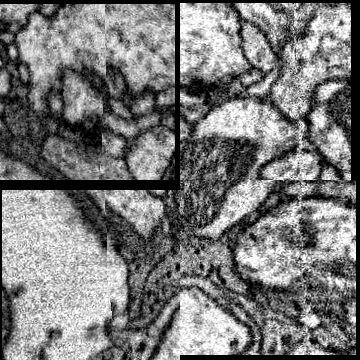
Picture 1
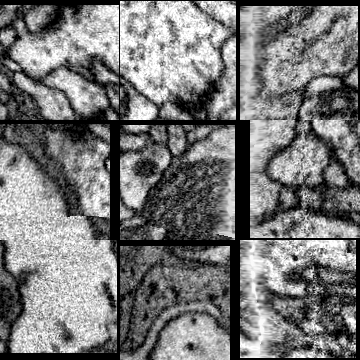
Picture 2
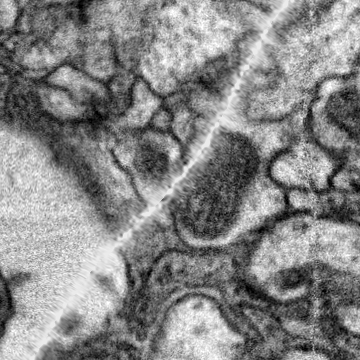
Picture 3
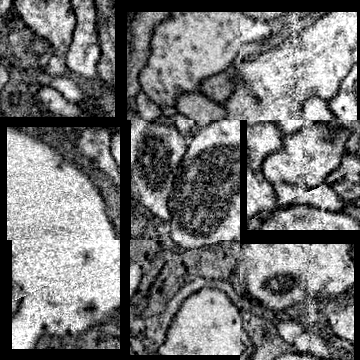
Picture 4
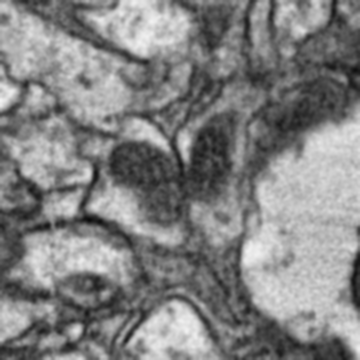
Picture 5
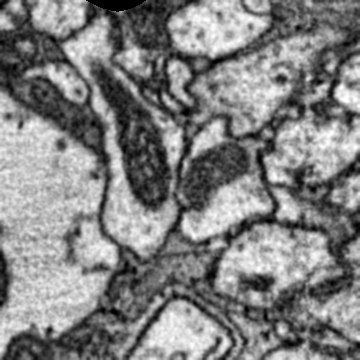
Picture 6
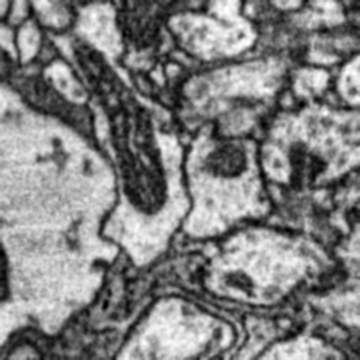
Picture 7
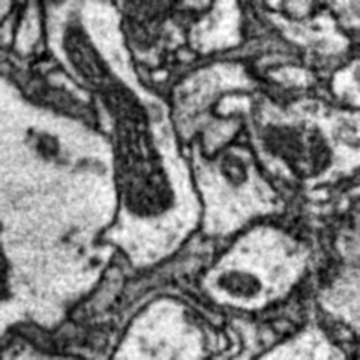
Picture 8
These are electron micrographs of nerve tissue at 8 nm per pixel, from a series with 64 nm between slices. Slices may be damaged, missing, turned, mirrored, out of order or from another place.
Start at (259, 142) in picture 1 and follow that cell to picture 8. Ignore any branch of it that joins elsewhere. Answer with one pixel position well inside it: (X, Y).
(233, 190)

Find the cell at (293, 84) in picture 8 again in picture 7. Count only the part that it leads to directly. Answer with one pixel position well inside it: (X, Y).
(309, 82)

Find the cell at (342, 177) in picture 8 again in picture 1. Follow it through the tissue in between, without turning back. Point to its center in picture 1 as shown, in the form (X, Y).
(298, 171)

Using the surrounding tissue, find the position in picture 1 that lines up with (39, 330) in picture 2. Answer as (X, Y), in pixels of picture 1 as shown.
(27, 346)

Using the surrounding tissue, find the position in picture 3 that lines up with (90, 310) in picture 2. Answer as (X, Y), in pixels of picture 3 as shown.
(90, 305)

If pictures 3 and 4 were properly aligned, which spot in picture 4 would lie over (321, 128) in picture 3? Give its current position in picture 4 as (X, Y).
(322, 127)

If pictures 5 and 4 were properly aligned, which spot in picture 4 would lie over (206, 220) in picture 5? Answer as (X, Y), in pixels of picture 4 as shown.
(154, 223)

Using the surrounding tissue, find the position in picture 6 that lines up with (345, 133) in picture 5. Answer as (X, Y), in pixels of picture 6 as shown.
(14, 133)

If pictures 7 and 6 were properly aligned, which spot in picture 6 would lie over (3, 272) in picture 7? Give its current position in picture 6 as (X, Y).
(3, 277)

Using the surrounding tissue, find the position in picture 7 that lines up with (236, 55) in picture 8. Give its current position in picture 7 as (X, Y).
(238, 64)

